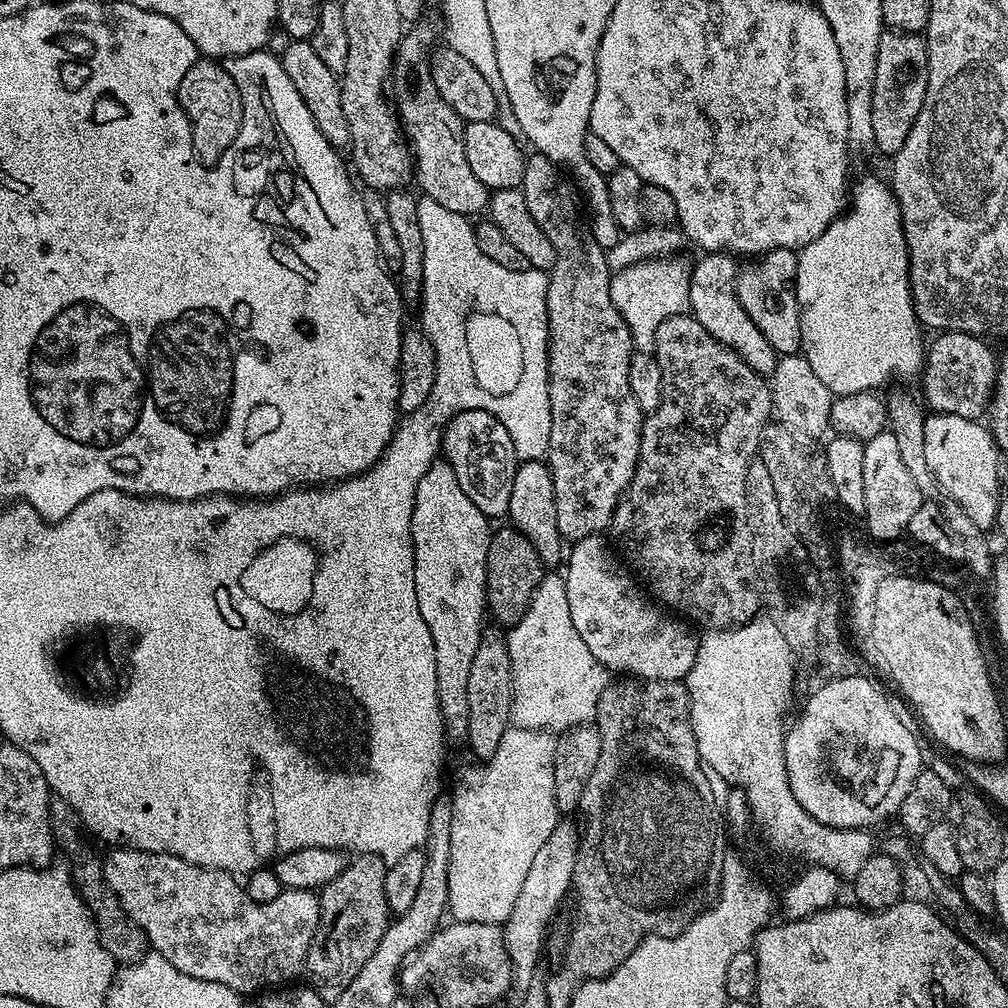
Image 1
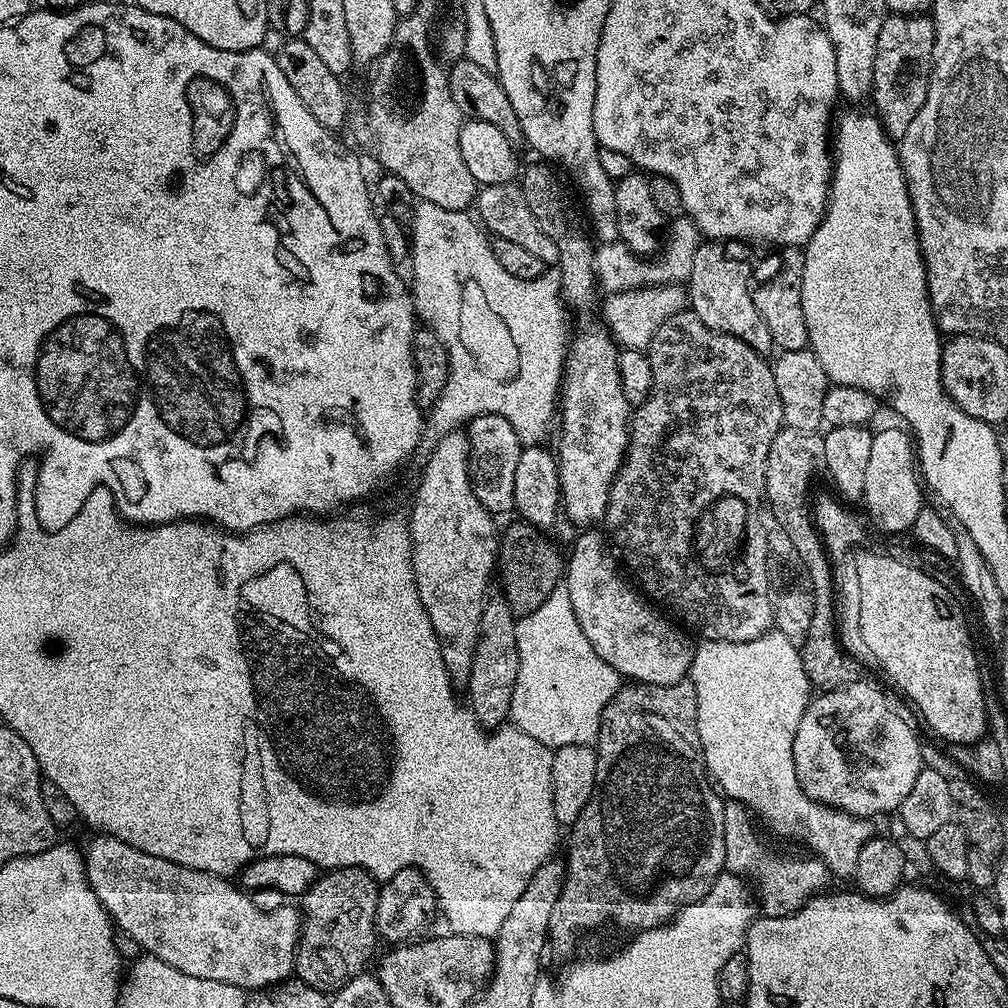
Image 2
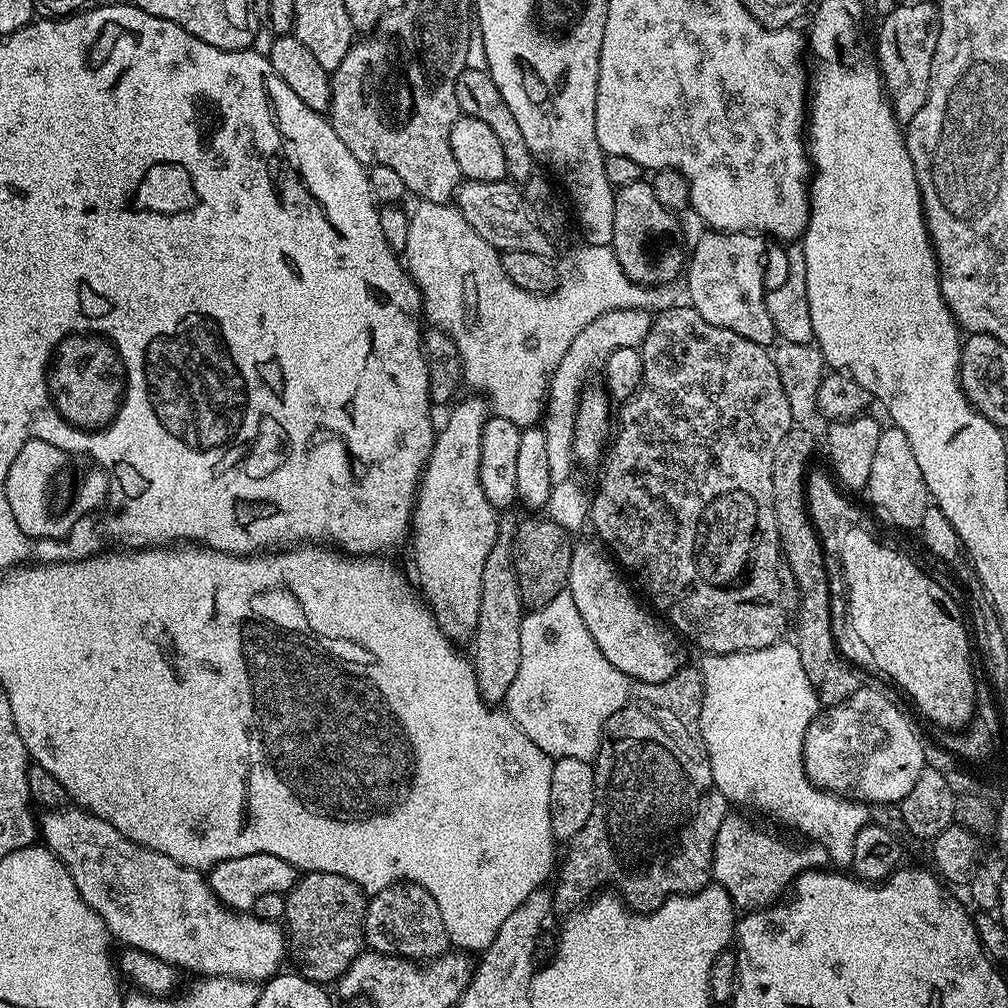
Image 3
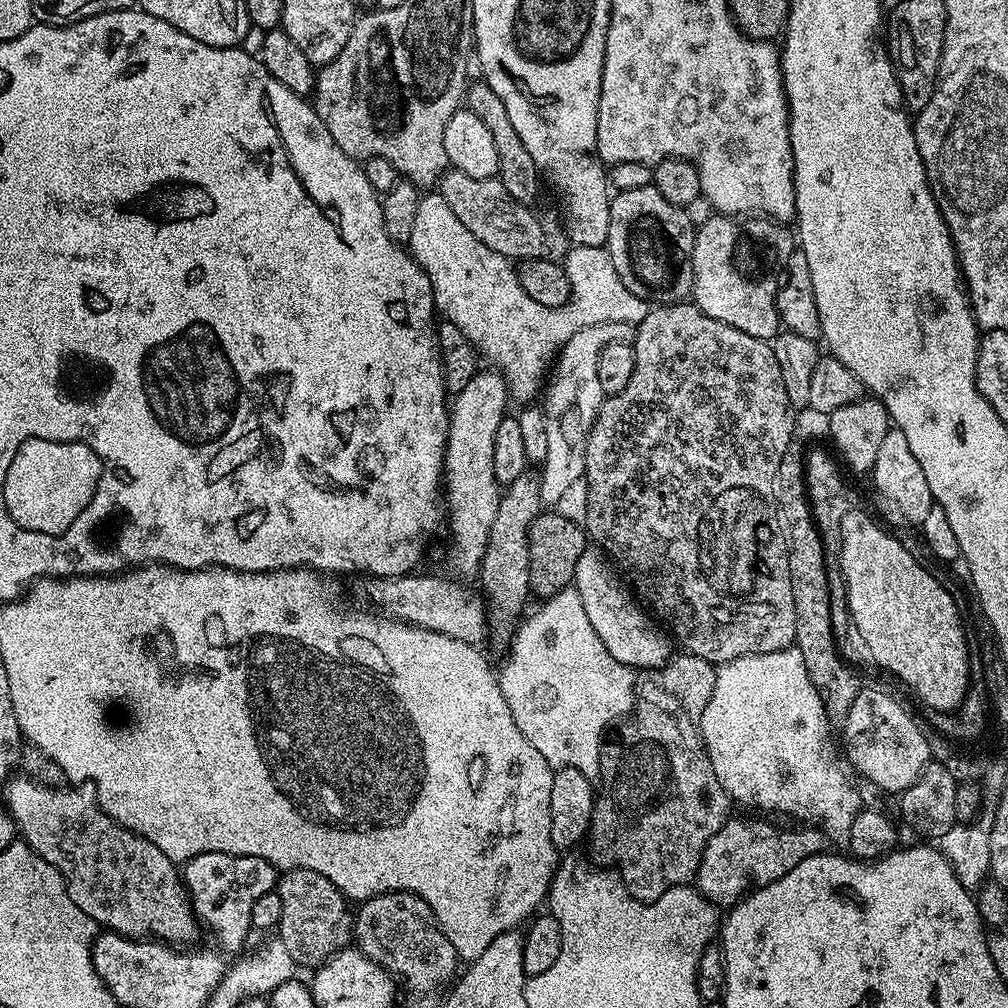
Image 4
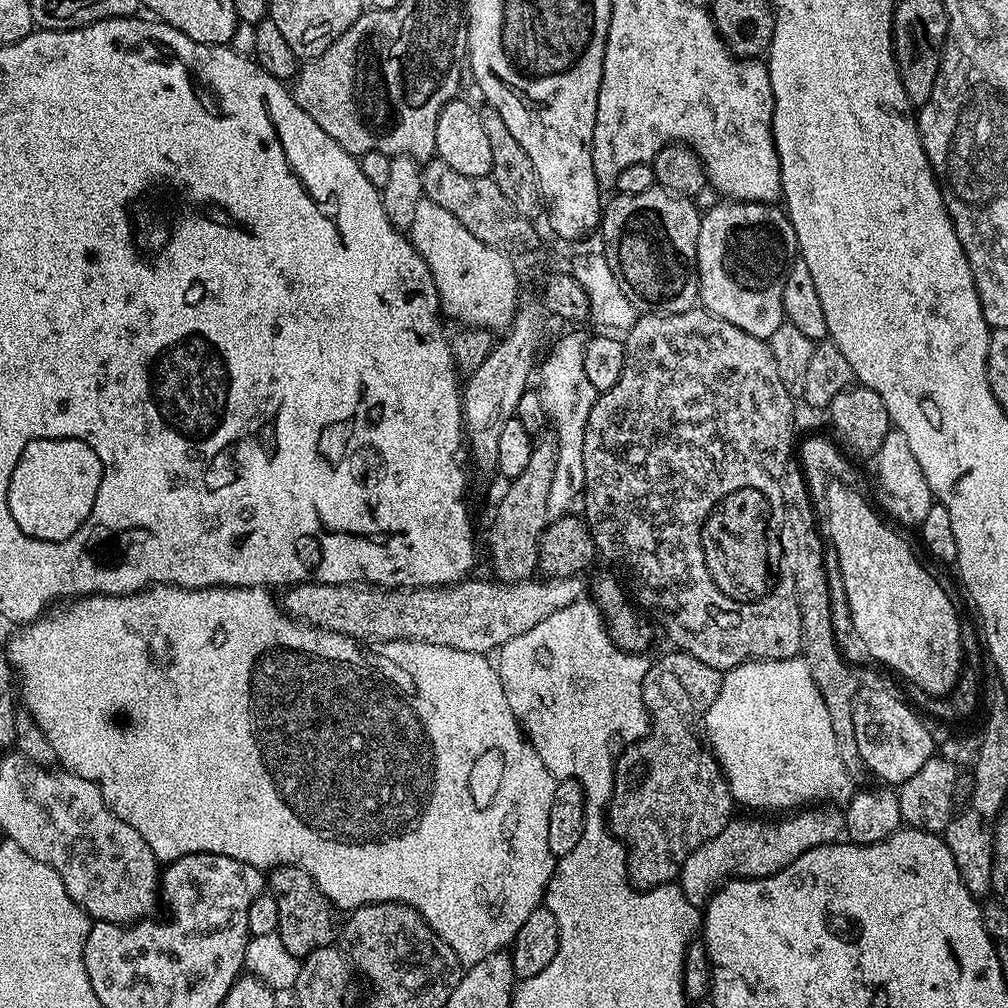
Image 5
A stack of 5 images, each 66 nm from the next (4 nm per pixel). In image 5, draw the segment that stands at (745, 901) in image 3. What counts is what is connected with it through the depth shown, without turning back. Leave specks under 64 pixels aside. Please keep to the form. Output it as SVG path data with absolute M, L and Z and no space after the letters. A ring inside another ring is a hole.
M808 806L785 816L788 817L777 824L733 818L719 834L705 840L694 854L687 856L684 861L688 868L700 868L700 896L711 896L725 878L772 876L790 866L794 858L802 858L806 850L837 843L845 835L844 814L836 806Z

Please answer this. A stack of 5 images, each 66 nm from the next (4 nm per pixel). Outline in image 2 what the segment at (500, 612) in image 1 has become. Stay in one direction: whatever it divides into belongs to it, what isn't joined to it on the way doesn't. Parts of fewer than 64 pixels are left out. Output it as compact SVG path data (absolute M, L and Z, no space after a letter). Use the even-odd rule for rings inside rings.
M513 519L508 529L503 529L500 536L500 551L498 553L498 580L504 587L502 599L510 606L516 617L522 617L538 610L546 598L550 598L553 590L561 587L562 577L566 572L566 560L556 549L552 540L547 540L545 533L525 520Z

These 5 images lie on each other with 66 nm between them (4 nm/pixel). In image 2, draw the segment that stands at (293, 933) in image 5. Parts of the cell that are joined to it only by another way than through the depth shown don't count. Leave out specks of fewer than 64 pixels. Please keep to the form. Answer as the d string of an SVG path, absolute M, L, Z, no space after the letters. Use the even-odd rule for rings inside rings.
M334 868L317 875L315 882L302 897L302 927L294 965L299 983L308 984L325 994L334 994L342 986L346 986L346 982L361 975L363 968L360 967L371 958L372 951L378 945L376 911L379 893L377 880L361 868Z

